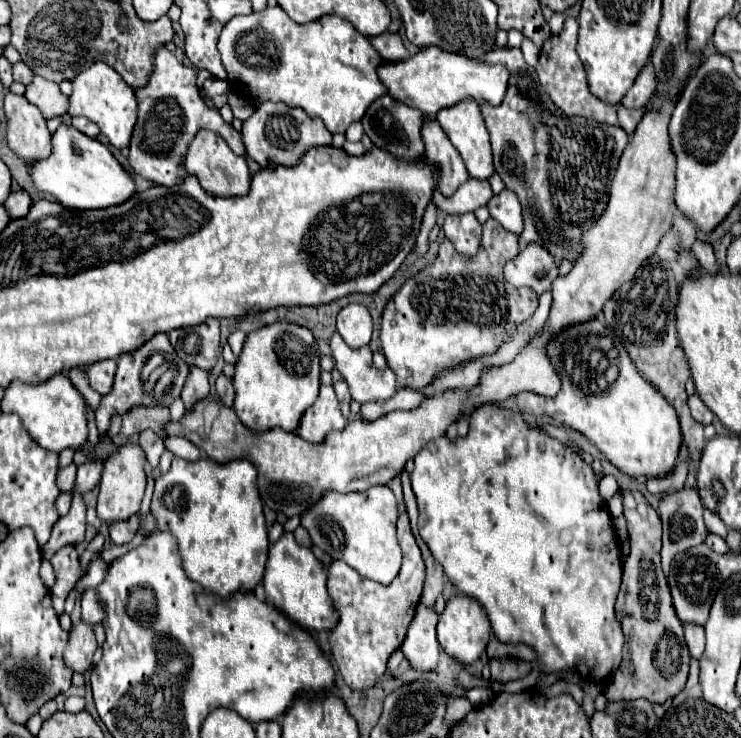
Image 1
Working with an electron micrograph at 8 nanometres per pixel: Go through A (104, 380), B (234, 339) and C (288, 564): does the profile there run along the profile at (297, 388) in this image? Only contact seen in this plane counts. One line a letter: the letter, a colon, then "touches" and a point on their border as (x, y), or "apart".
A: apart
B: touches (242, 346)
C: apart

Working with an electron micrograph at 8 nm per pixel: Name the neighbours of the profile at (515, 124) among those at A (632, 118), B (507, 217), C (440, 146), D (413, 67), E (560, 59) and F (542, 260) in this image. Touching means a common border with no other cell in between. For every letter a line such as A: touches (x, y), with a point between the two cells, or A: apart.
A: touches (623, 130)
B: touches (520, 207)
C: apart
D: touches (507, 84)
E: touches (580, 115)
F: touches (542, 248)

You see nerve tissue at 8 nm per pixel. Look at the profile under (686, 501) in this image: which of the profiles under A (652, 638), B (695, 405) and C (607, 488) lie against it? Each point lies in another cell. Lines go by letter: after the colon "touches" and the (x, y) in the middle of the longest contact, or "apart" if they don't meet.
A: touches (661, 536)
B: apart
C: apart

